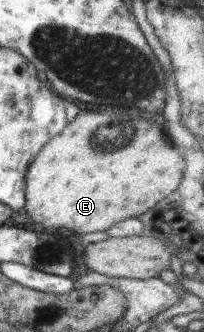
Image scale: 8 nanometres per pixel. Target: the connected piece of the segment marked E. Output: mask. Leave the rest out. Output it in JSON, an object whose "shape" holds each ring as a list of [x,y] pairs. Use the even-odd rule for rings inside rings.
{"shape":[[[114,104],[95,107],[94,111],[82,110],[61,134],[54,136],[40,150],[25,176],[26,204],[23,208],[32,222],[60,233],[104,232],[128,218],[145,214],[156,202],[178,188],[186,166],[180,150],[166,136],[156,136],[156,124],[150,124],[150,120],[143,119],[140,113],[136,106]]]}

